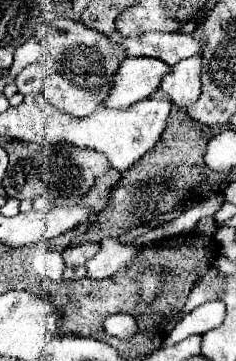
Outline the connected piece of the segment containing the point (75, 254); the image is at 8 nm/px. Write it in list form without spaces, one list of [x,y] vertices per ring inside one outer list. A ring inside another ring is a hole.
[[[81,243],[75,247],[65,247],[63,249],[63,259],[67,267],[81,267],[85,265],[93,255],[97,255],[99,251],[99,243]]]

